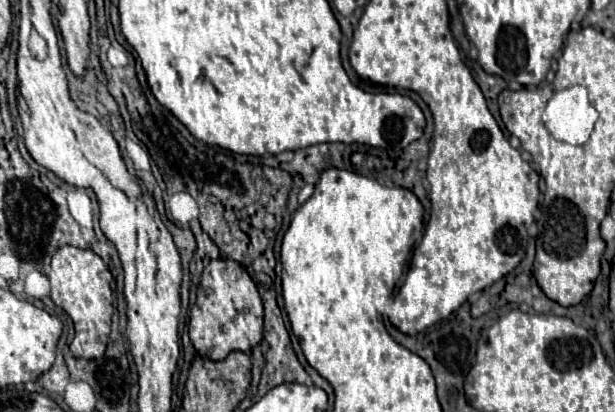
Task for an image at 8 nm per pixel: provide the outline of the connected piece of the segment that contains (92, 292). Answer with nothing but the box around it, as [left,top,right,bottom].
[51,246,113,360]

